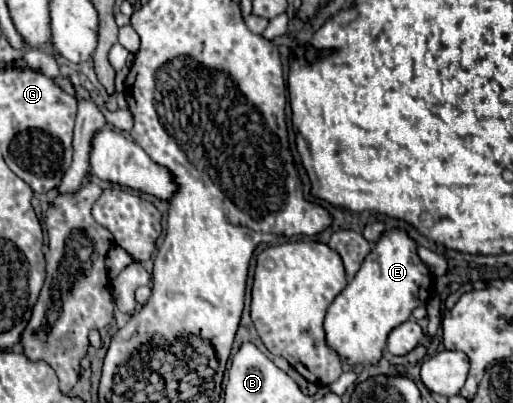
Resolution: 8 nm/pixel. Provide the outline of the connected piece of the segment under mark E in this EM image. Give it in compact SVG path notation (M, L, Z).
M386 230L364 258L356 276L330 304L324 320L328 346L348 364L376 364L382 358L390 330L406 322L414 308L424 306L430 290L432 272L420 260L416 242L404 230Z

